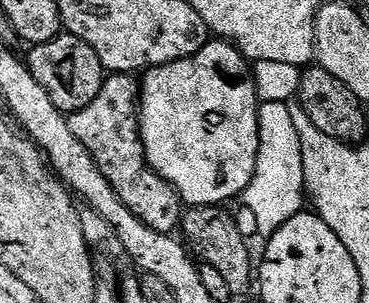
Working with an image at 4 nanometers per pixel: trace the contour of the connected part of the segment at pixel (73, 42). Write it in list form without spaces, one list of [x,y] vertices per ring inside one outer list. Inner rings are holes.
[[[64,32],[45,44],[30,47],[26,52],[27,67],[33,72],[37,84],[41,84],[45,92],[49,92],[49,100],[57,104],[62,114],[72,114],[85,108],[85,104],[90,104],[97,92],[101,92],[105,71],[97,52],[93,52],[93,48],[85,44],[85,40]]]

